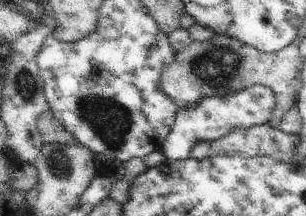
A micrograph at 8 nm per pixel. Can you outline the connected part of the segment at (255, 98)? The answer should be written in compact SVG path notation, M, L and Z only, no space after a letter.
M264 85L245 87L245 89L239 89L239 91L223 95L223 97L205 97L195 107L178 109L161 151L168 161L183 161L183 159L189 158L190 151L201 141L217 141L221 137L231 135L233 129L237 129L237 127L249 129L268 124L276 105L276 93L269 86Z

